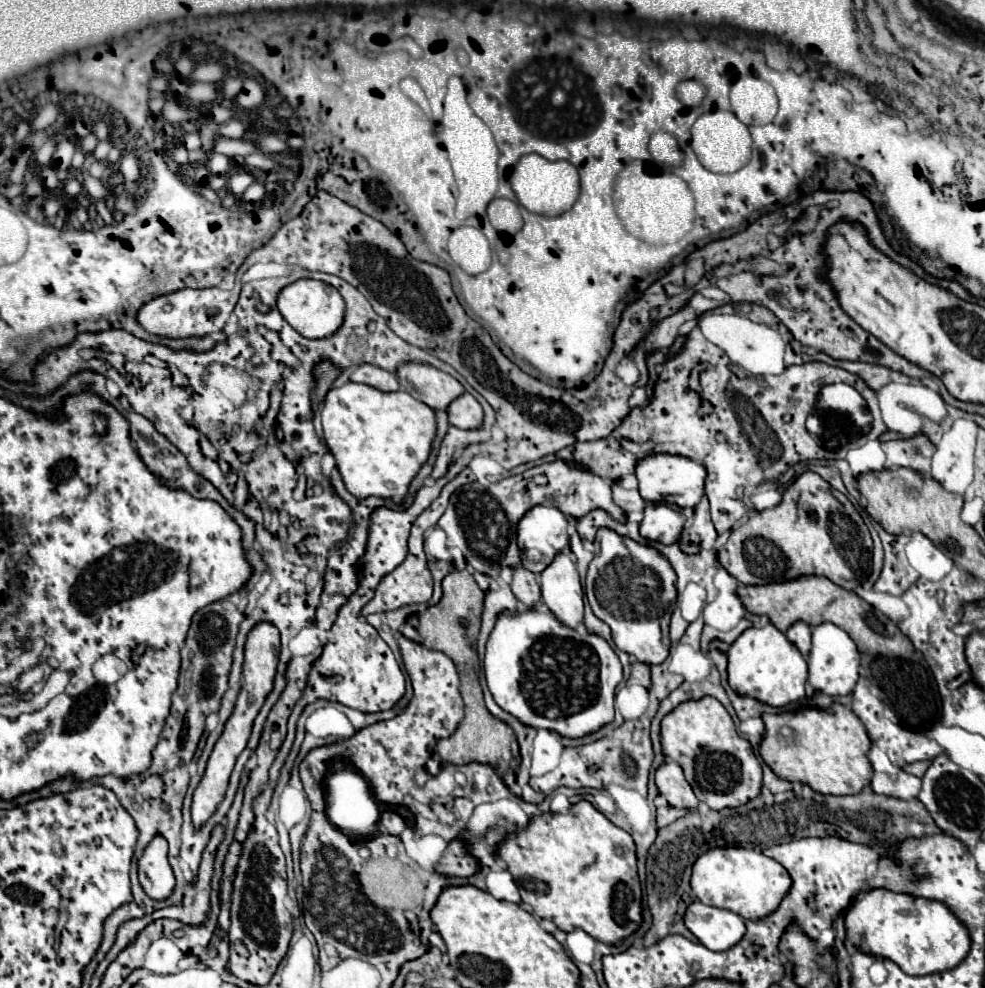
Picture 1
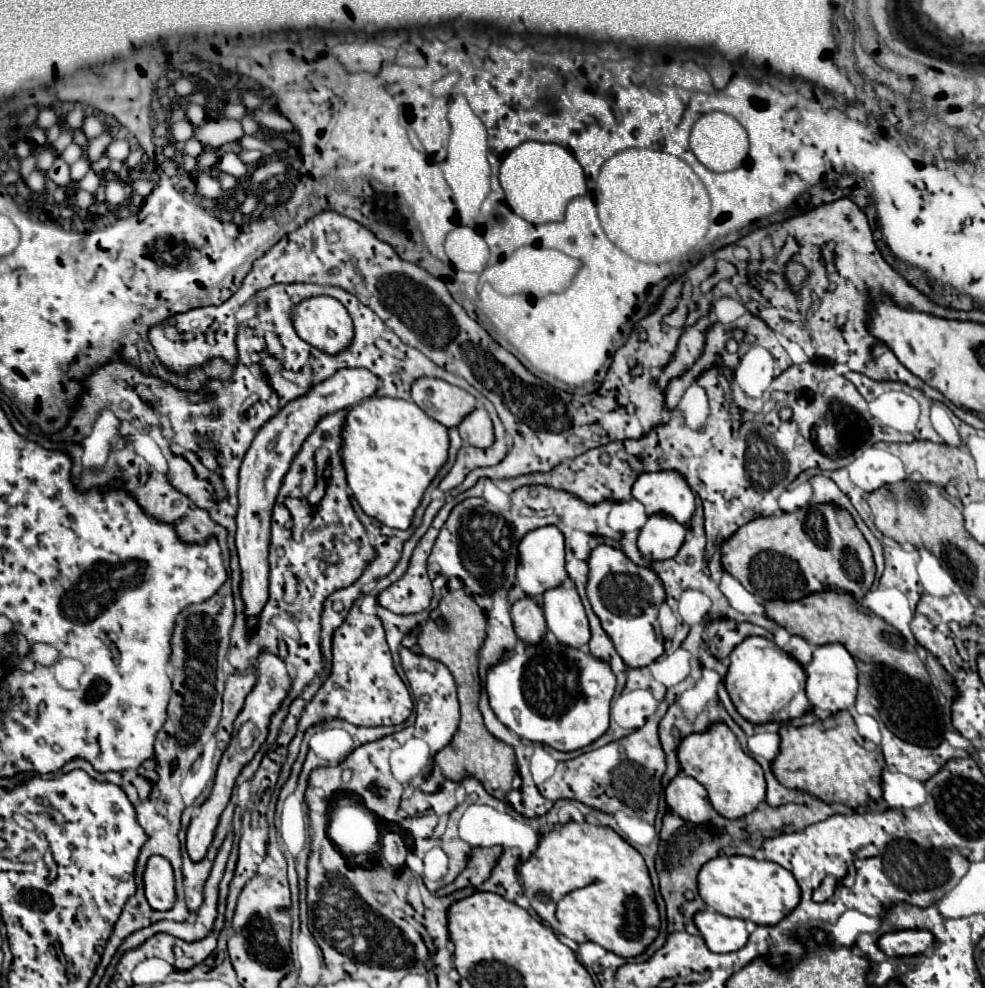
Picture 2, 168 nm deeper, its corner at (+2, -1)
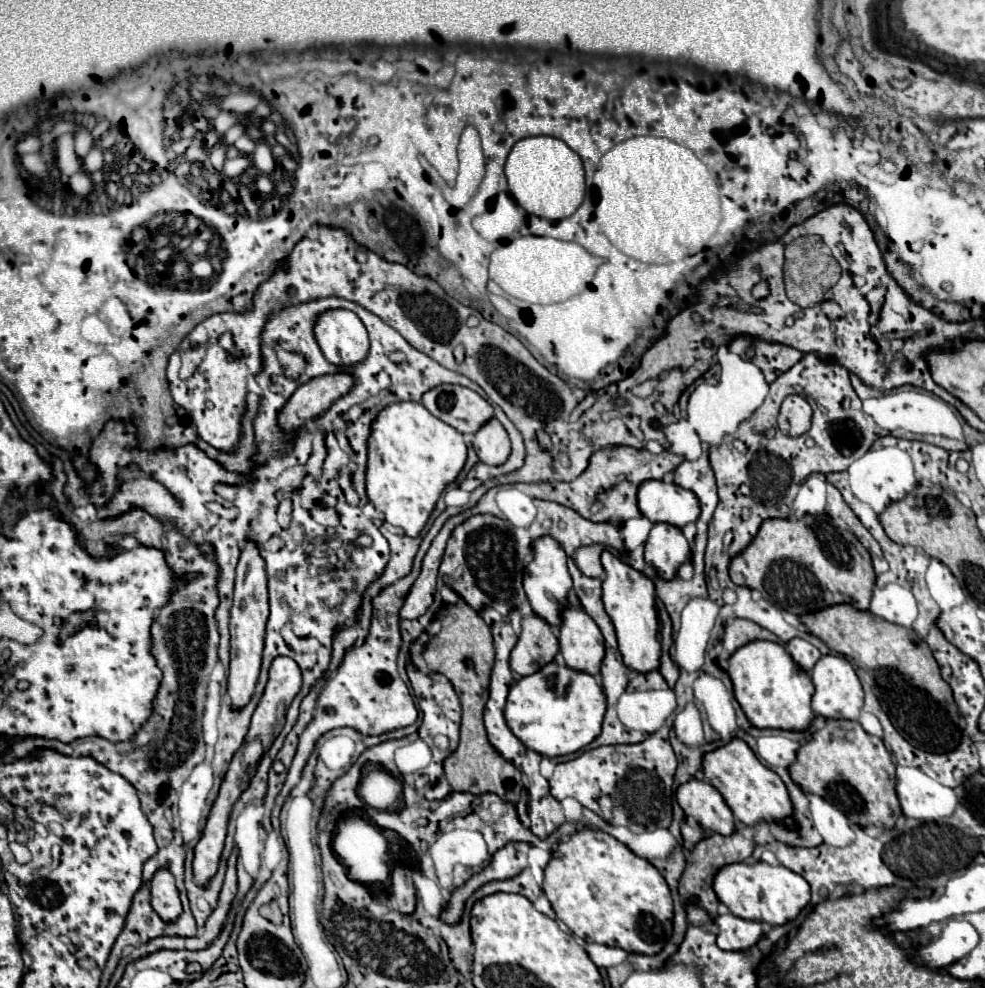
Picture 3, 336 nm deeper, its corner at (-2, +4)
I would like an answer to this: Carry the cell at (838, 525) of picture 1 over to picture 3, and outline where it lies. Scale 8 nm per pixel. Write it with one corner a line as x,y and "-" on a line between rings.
805,515
801,519
765,519
753,541
737,557
731,559
729,575
733,583
757,589
771,605
795,615
819,611
835,603
859,603
857,609
865,611
869,609
871,589
875,581
869,549
863,547
863,543
853,533
841,533
839,527
829,519
817,521
811,515

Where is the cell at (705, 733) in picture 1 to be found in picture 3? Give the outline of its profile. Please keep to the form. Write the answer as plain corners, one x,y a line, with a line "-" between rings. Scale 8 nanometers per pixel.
733,737
727,745
721,745
715,751
705,753
701,763
701,773
703,779
723,795
735,819
745,825
755,825
761,821
771,823
791,817
793,807
781,777
773,773
769,767
765,767
749,749
749,745
739,737

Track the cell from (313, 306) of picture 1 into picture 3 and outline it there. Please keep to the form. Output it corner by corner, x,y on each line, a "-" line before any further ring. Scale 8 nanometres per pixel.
327,309
315,319
315,339
333,365
353,365
369,351
369,337
361,319
347,309

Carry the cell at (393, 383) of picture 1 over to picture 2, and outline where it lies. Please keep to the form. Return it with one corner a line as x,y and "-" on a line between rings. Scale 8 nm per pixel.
365,368
339,370
331,378
313,384
307,394
285,404
273,418
269,418
257,432
251,448
245,454
239,472
239,510
237,510
237,556
241,566
241,600
245,604
245,628
253,632
259,622
259,614
269,598
269,538
271,538
271,512
275,506
277,492
293,458
299,454
303,442
313,432
317,422
343,408
351,408
365,398
375,396
379,378

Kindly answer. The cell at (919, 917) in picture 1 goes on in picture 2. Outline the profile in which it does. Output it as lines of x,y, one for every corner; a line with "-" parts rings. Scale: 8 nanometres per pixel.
899,930
881,936
879,948
887,956
923,954
933,946
933,936
927,930

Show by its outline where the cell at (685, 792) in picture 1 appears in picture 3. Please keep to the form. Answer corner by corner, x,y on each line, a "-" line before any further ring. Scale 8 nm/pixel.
691,779
679,785
675,797
685,815
691,815
703,829
711,829
721,835
733,833
733,813
713,785
699,779

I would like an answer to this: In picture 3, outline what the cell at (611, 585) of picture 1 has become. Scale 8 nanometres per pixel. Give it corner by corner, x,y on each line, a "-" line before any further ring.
609,549
601,553
601,563
605,569
603,603
607,615
615,625
623,661
627,667
635,669
637,673
649,673
659,667
659,657
661,657
661,641
657,641
659,619
655,609
655,597
657,597
655,583
649,577
645,577
641,571
633,569
629,563
615,557

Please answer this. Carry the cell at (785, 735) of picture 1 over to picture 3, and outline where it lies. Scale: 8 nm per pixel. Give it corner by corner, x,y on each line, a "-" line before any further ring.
827,719
825,727
815,731
813,737
799,747
795,763
789,765
789,775
801,789
823,797
861,827
873,823
893,829
901,817
891,753
879,737
867,735
857,721

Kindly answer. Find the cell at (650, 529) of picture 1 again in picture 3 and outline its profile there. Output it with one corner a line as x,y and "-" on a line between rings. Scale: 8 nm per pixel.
655,523
645,543
645,561
659,577
671,579
689,555
689,543
683,531
669,523

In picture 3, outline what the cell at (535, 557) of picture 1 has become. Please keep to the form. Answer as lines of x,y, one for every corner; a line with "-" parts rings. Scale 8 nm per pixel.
543,535
543,537
535,539
531,543
531,549
533,549
533,559
523,571
523,587
525,587
525,593
527,593
527,599
533,607
533,611
539,617
545,617
549,621
549,625
557,627
561,623
559,615
561,615
563,607
567,605
567,593
571,589
571,577
567,571
567,553
551,535

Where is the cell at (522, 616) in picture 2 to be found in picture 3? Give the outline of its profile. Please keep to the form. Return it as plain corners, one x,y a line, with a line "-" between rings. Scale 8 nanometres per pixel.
529,613
521,619
521,635
511,651
511,669
519,675
535,673
545,661
553,661
559,651
553,627
539,615

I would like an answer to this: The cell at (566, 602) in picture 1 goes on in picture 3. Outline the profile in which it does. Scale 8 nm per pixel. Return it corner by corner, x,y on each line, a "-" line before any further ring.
571,601
565,605
565,609
561,613
559,647
561,647
561,653
565,657
565,663
571,669
585,669
587,673
593,673
593,675
599,673
599,665
601,665
601,659
603,659
603,653
605,653
603,635
601,635
597,623
583,611
583,607
573,605

